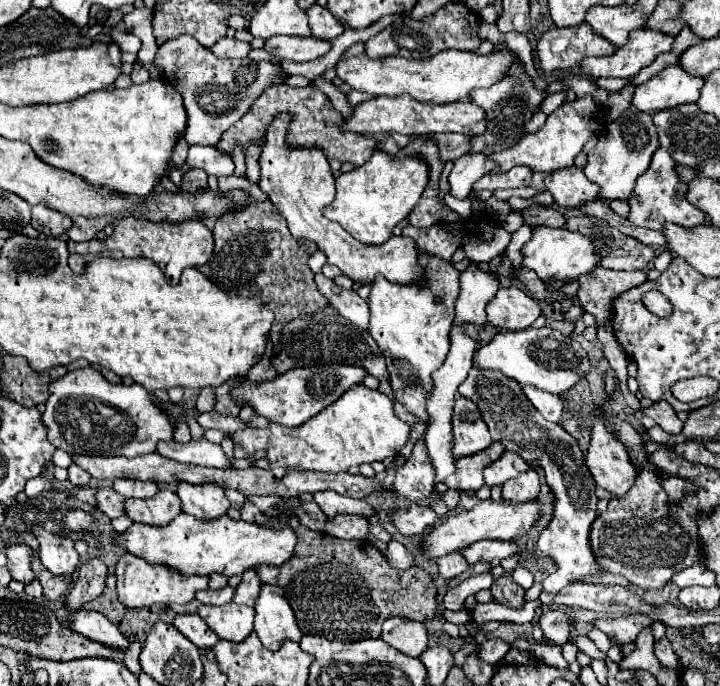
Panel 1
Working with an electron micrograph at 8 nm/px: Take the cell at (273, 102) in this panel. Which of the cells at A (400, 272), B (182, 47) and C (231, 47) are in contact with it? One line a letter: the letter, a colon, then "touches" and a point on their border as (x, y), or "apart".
A: touches (285, 138)
B: touches (248, 111)
C: apart

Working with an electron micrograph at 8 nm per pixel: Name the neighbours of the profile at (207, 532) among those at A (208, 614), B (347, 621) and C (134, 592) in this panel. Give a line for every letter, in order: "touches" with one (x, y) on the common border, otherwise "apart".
A: apart
B: touches (289, 558)
C: touches (165, 566)

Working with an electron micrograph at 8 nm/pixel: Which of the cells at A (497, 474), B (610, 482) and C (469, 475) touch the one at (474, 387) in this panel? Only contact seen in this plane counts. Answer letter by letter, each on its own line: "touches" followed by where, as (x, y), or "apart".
A: touches (518, 454)
B: touches (589, 470)
C: touches (500, 444)

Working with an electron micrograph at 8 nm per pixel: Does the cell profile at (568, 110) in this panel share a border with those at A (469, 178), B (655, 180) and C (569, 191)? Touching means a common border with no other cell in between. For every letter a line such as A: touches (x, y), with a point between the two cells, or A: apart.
A: touches (492, 162)
B: apart
C: touches (559, 169)

